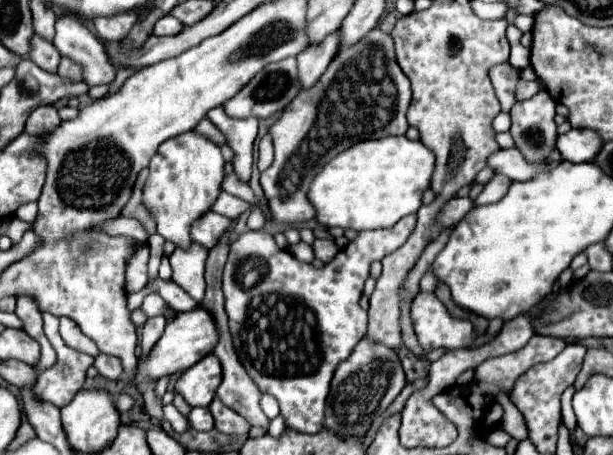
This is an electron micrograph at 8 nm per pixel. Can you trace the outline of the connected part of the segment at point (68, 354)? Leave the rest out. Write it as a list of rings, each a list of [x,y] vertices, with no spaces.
[[[44,312],[44,332],[56,350],[58,362],[50,366],[50,370],[42,370],[38,374],[38,382],[32,392],[40,400],[48,400],[60,408],[68,404],[82,388],[86,370],[88,366],[92,366],[94,358],[68,348],[58,334],[58,318],[48,312]]]

